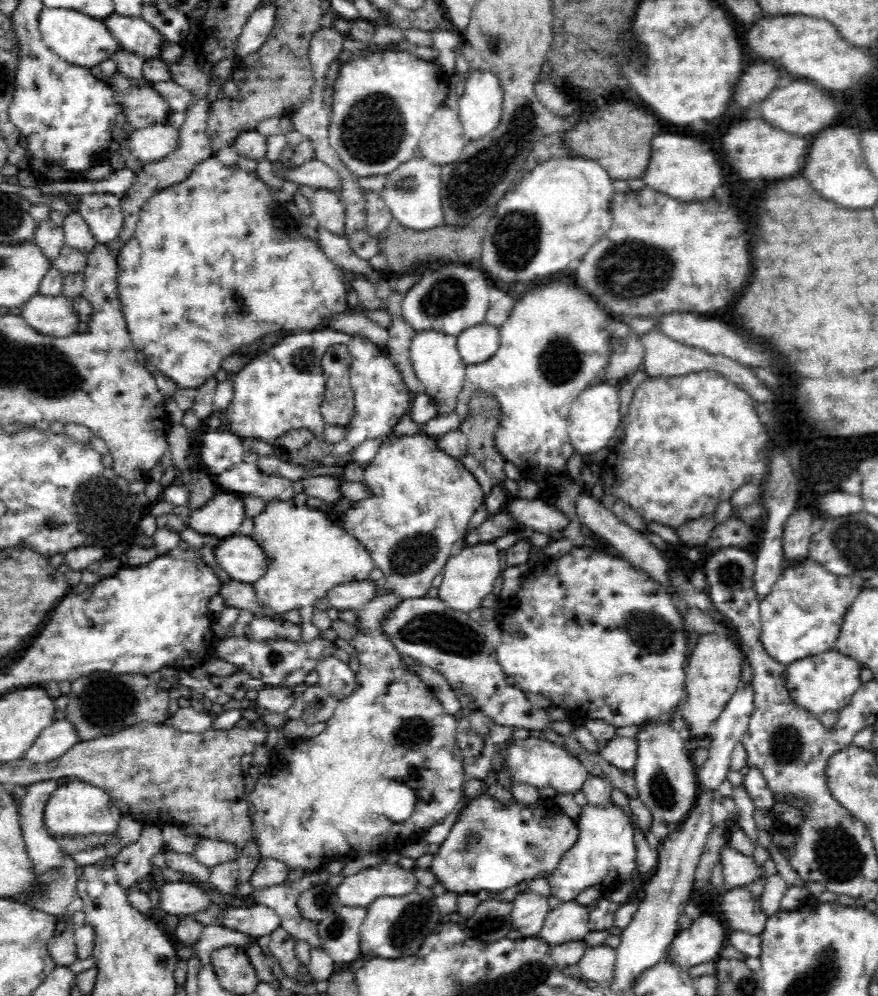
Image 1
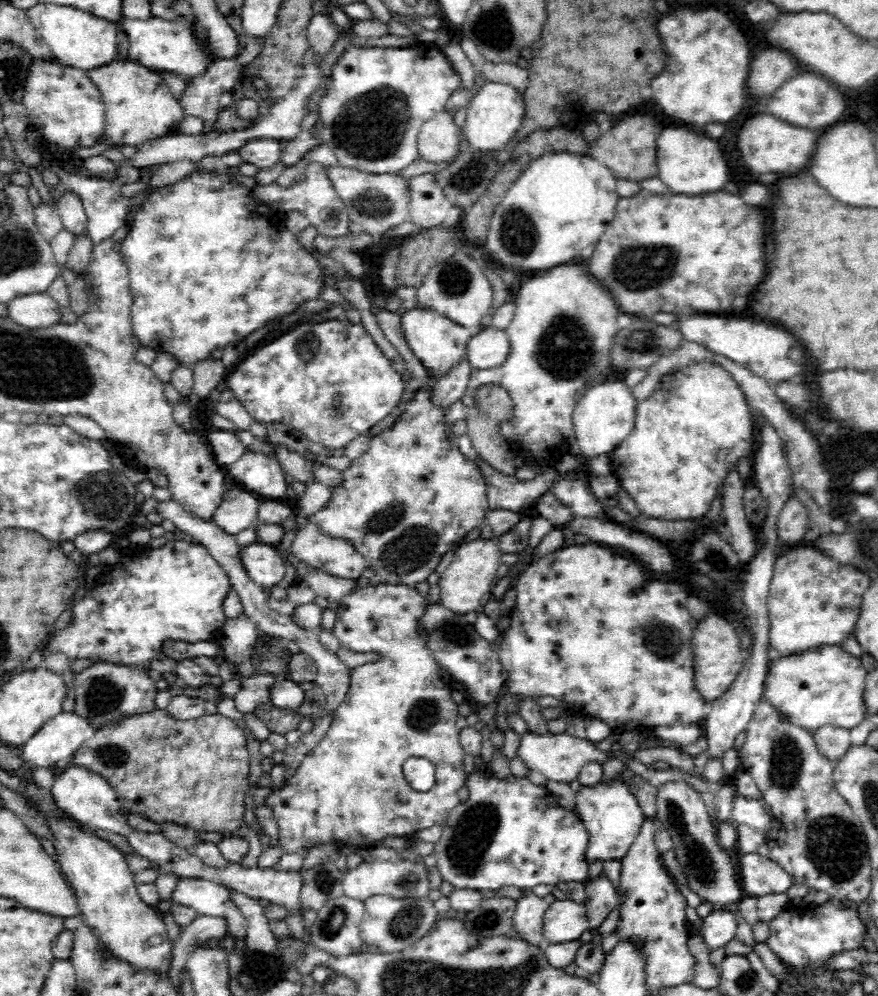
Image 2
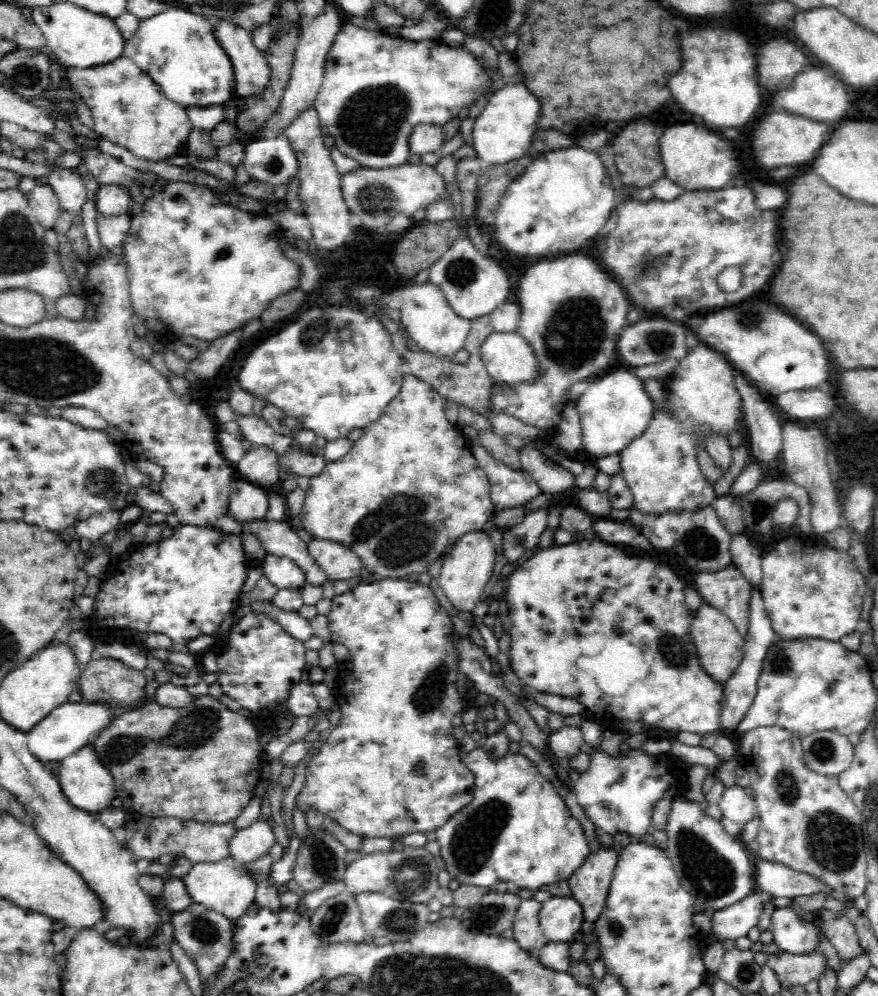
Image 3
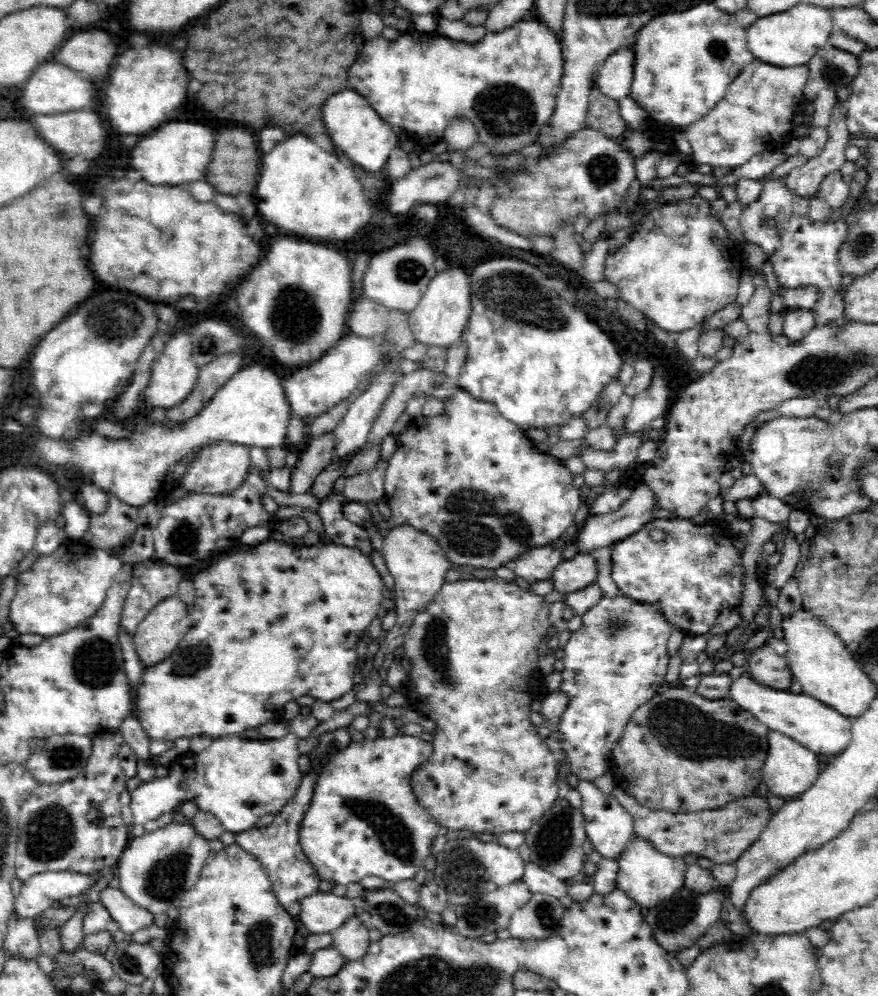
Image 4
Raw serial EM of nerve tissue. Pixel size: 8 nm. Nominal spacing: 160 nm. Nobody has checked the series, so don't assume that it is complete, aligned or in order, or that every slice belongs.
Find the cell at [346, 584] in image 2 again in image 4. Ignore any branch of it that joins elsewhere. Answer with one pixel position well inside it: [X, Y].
[598, 531]

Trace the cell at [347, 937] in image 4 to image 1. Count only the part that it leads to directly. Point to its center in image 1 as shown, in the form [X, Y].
[529, 910]

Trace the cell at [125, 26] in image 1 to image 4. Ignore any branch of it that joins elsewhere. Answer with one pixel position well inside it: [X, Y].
[683, 61]

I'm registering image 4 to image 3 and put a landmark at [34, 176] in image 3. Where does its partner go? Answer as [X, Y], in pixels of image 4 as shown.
[843, 176]

